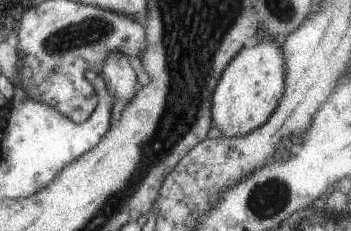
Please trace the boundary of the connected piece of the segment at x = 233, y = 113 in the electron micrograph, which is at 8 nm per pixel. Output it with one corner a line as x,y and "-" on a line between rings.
260,37
253,48
242,48
222,71
214,92
210,116
212,126
221,132
220,137
242,138
260,128
272,116
286,86
286,62
281,46
275,38

